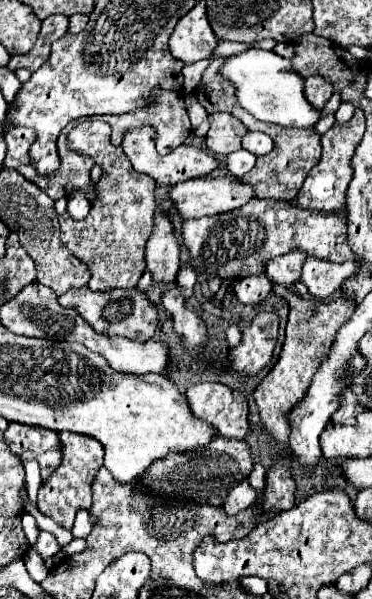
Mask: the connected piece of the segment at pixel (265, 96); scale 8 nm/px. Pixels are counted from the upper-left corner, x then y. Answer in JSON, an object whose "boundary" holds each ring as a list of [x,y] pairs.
{"boundary":[[[249,48],[239,54],[231,54],[223,58],[221,76],[235,86],[235,94],[239,104],[257,120],[271,122],[287,128],[309,128],[317,124],[319,110],[315,110],[305,94],[303,94],[303,78],[293,72],[291,62],[287,58],[277,56],[271,50]]]}

